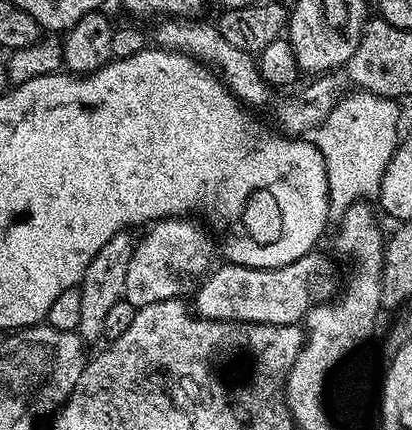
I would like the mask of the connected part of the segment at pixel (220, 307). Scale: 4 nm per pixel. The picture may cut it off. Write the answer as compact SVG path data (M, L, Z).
M313 250L297 261L293 261L289 265L281 265L278 268L252 268L228 262L222 263L222 268L214 267L197 284L195 295L192 297L194 300L191 300L192 307L195 309L196 315L201 316L204 320L238 320L244 324L275 324L278 326L296 325L298 322L304 321L305 315L315 303L313 287L316 284L321 288L327 287L329 275L333 272L332 262L327 257L320 256L318 252Z

